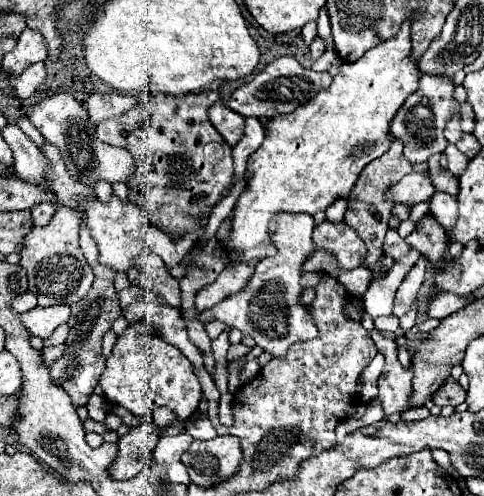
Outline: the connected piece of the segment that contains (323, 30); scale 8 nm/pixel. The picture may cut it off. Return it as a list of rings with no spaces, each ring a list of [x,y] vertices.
[[[326,10],[318,16],[316,24],[318,24],[318,36],[326,42],[326,46],[332,46],[332,32],[330,32],[330,20],[328,20],[328,12]]]

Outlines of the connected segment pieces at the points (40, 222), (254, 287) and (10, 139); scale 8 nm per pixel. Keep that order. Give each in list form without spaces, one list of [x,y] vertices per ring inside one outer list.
[[[42,202],[42,204],[34,206],[34,210],[32,210],[34,226],[46,226],[46,224],[50,224],[54,212],[56,212],[56,208],[54,208],[54,204],[50,204],[50,202]]]
[[[280,212],[278,216],[274,216],[274,220],[270,222],[270,240],[276,246],[276,256],[264,258],[256,264],[256,272],[244,290],[228,296],[210,310],[198,312],[198,318],[202,322],[216,318],[226,326],[236,326],[238,330],[242,330],[242,334],[250,334],[256,344],[272,356],[284,356],[290,344],[314,338],[318,334],[316,324],[308,308],[298,304],[300,292],[304,290],[300,286],[302,264],[312,252],[312,228],[314,220],[310,214]]]
[[[14,124],[4,126],[2,136],[12,150],[12,156],[14,156],[12,166],[14,166],[16,176],[18,178],[22,176],[22,180],[26,180],[26,182],[34,182],[34,184],[48,188],[42,178],[44,172],[48,170],[48,162],[46,162],[44,154],[40,152],[40,148]]]

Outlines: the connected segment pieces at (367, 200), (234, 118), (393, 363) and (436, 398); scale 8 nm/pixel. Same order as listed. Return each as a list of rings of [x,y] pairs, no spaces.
[[[392,138],[392,144],[390,144],[390,150],[386,154],[382,154],[380,158],[372,160],[358,176],[358,182],[354,184],[350,196],[348,196],[348,210],[346,210],[346,216],[344,216],[344,222],[354,228],[358,232],[358,236],[366,242],[368,246],[368,256],[366,256],[366,268],[372,270],[372,274],[376,278],[380,278],[382,274],[378,272],[378,260],[382,256],[382,240],[384,240],[384,234],[388,230],[388,218],[392,214],[392,206],[394,206],[394,200],[386,200],[384,192],[386,188],[390,188],[390,184],[396,184],[398,180],[402,180],[402,176],[410,174],[412,172],[412,164],[402,156],[402,148],[404,144],[398,140],[398,138]]]
[[[216,102],[212,104],[212,108],[208,108],[208,120],[230,146],[236,146],[236,142],[244,134],[244,118],[232,112],[222,102]]]
[[[368,330],[368,336],[374,340],[378,352],[386,358],[384,370],[378,378],[380,400],[384,406],[384,414],[400,414],[406,410],[410,394],[412,394],[412,372],[402,368],[398,362],[396,342],[382,336],[380,330]]]
[[[448,378],[442,388],[438,388],[438,392],[434,392],[432,402],[438,406],[458,406],[466,400],[466,392],[460,388],[460,384],[454,378]]]

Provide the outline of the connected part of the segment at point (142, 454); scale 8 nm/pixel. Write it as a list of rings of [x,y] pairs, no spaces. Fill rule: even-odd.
[[[158,408],[154,412],[154,424],[146,422],[132,428],[118,440],[118,458],[110,466],[110,474],[118,480],[128,480],[148,468],[160,434],[164,428],[176,424],[178,418],[168,408]]]

